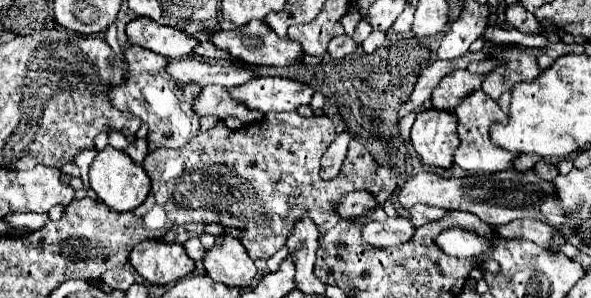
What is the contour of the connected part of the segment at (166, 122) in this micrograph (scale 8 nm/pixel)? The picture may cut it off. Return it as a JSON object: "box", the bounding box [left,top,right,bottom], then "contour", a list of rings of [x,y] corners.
{"box":[109,44,201,150],"contour":[[[129,44],[123,58],[127,62],[125,82],[121,86],[113,88],[113,92],[109,92],[109,100],[119,110],[139,116],[141,122],[145,122],[149,126],[147,140],[149,140],[151,150],[161,148],[161,146],[165,146],[165,148],[185,146],[199,128],[199,118],[189,108],[189,104],[193,104],[193,96],[197,96],[197,92],[201,92],[201,88],[177,88],[177,84],[173,84],[171,76],[165,72],[167,60],[145,48],[137,48],[137,46]]]}

